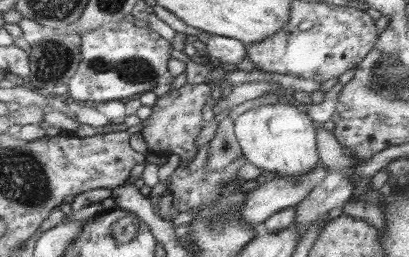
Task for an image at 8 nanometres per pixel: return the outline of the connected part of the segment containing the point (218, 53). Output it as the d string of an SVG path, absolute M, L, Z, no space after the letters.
M202 32L196 35L206 44L206 56L214 63L242 63L246 59L245 45L236 38Z

